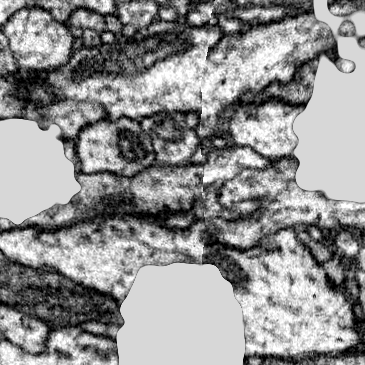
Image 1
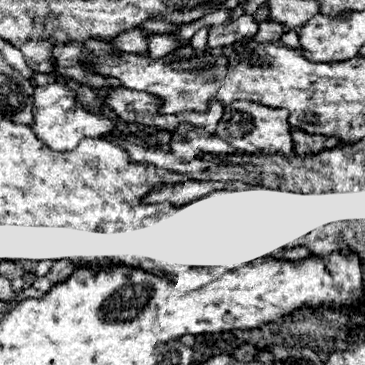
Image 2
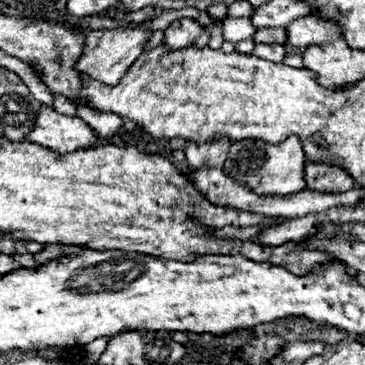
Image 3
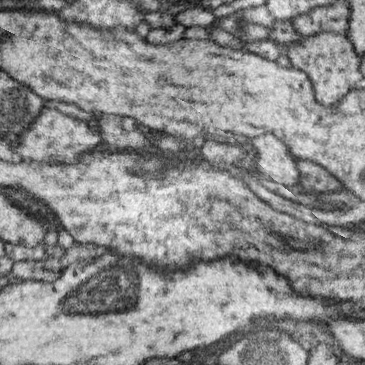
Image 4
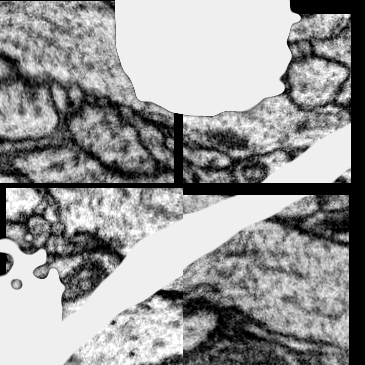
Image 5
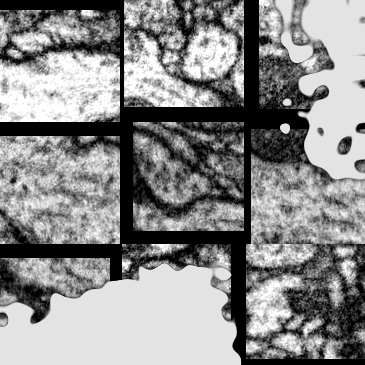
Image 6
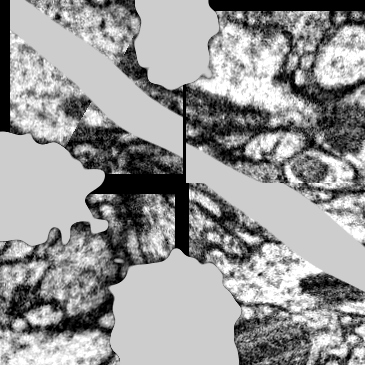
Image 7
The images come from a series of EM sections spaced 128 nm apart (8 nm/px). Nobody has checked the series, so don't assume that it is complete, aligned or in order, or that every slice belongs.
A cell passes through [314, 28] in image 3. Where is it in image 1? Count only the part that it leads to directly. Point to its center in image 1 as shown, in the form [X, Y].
[85, 19]

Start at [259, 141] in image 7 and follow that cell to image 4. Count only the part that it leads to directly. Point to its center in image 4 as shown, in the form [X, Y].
[212, 151]

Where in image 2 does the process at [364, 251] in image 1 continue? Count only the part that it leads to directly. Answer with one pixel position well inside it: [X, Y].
[0, 287]

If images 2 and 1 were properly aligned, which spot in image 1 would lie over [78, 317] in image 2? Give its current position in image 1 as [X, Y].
[287, 296]

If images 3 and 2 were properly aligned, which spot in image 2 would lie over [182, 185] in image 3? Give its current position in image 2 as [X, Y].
[176, 172]

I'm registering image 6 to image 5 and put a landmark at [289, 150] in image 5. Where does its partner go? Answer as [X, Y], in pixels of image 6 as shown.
[177, 260]

